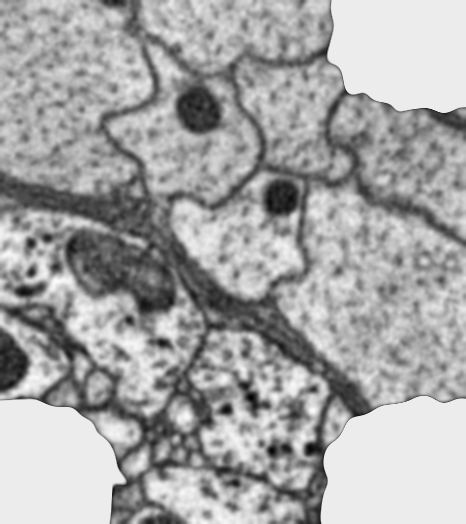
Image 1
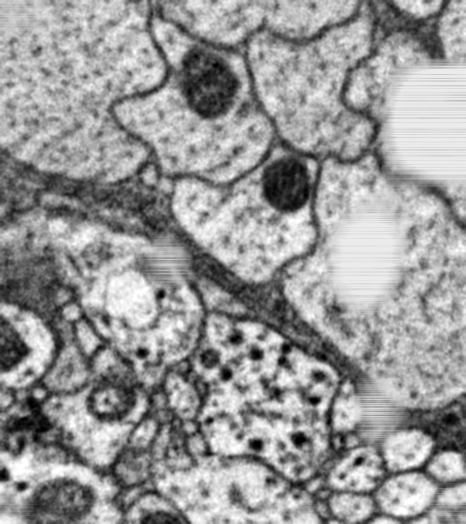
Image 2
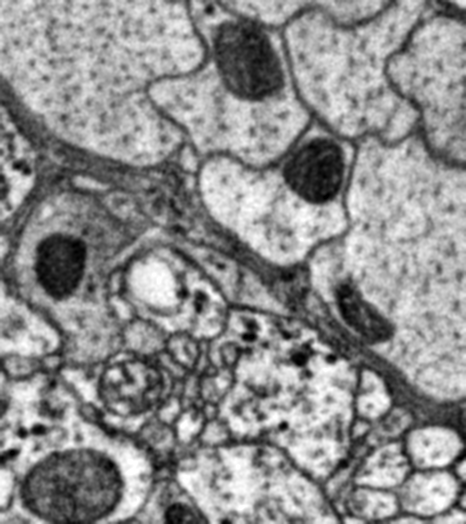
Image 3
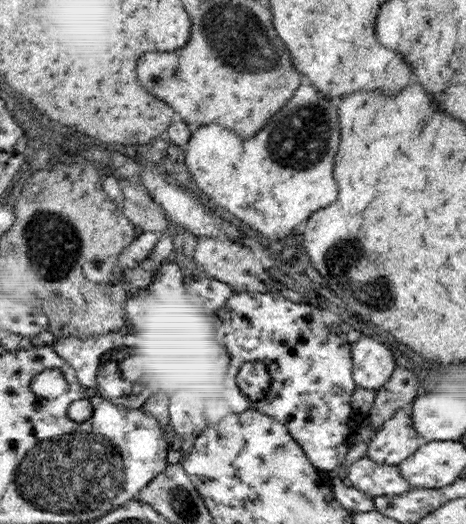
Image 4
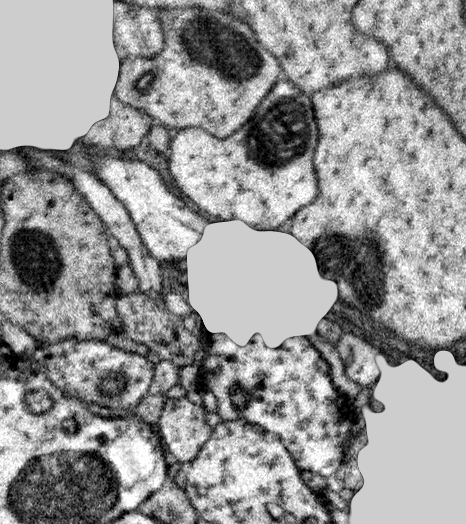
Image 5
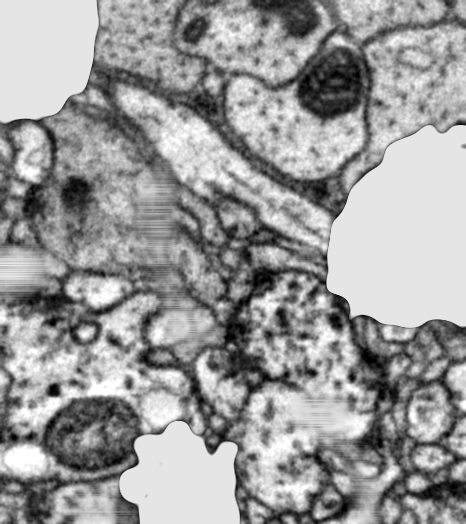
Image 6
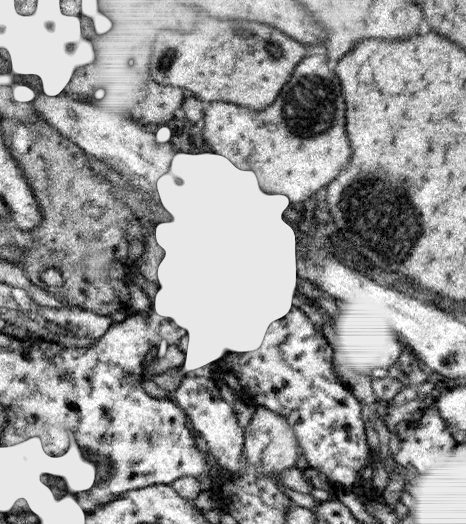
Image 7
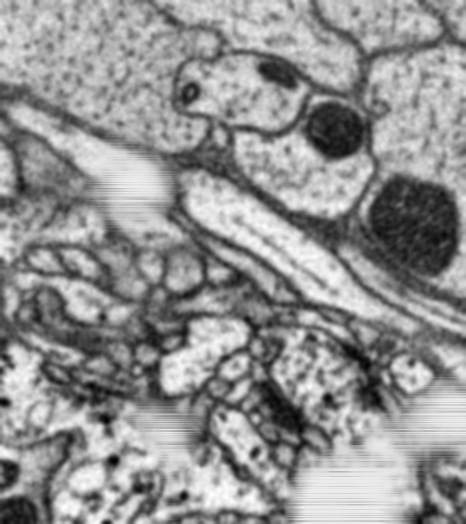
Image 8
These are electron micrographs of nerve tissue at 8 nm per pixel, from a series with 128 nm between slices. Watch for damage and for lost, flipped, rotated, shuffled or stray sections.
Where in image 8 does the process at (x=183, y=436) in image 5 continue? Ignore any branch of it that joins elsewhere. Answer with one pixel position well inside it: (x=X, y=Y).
(x=229, y=426)

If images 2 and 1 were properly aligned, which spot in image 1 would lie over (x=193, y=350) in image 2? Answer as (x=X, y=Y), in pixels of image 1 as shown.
(x=191, y=359)

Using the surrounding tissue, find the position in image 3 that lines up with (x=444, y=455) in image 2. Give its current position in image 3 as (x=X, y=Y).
(x=459, y=458)

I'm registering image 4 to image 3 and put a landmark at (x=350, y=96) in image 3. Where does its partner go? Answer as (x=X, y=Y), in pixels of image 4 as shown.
(x=333, y=73)

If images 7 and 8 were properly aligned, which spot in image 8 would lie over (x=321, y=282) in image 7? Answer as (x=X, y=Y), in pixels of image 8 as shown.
(x=351, y=312)

